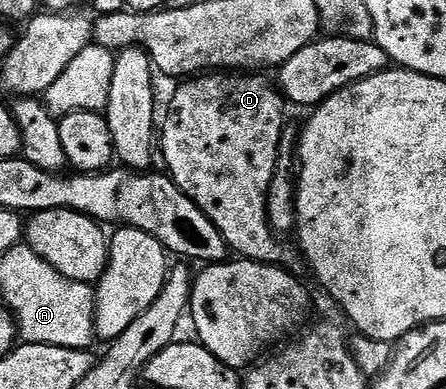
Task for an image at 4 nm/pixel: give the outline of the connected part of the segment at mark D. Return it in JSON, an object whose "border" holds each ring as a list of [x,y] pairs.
{"border":[[[200,74],[187,78],[171,96],[167,117],[161,120],[161,148],[166,171],[176,186],[217,226],[228,249],[242,259],[294,269],[297,252],[287,245],[267,221],[267,191],[279,157],[279,143],[285,127],[285,101],[276,85],[263,74]]]}

